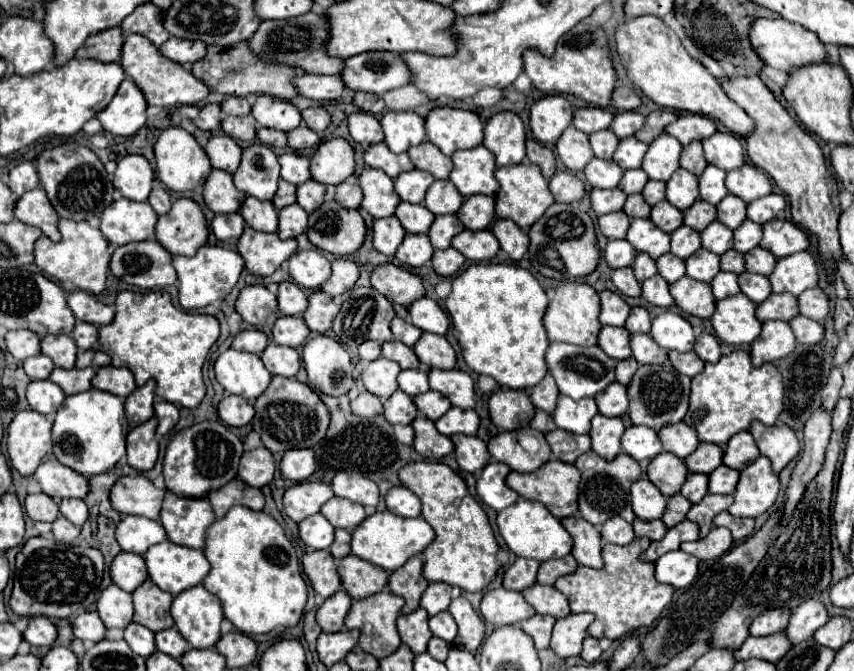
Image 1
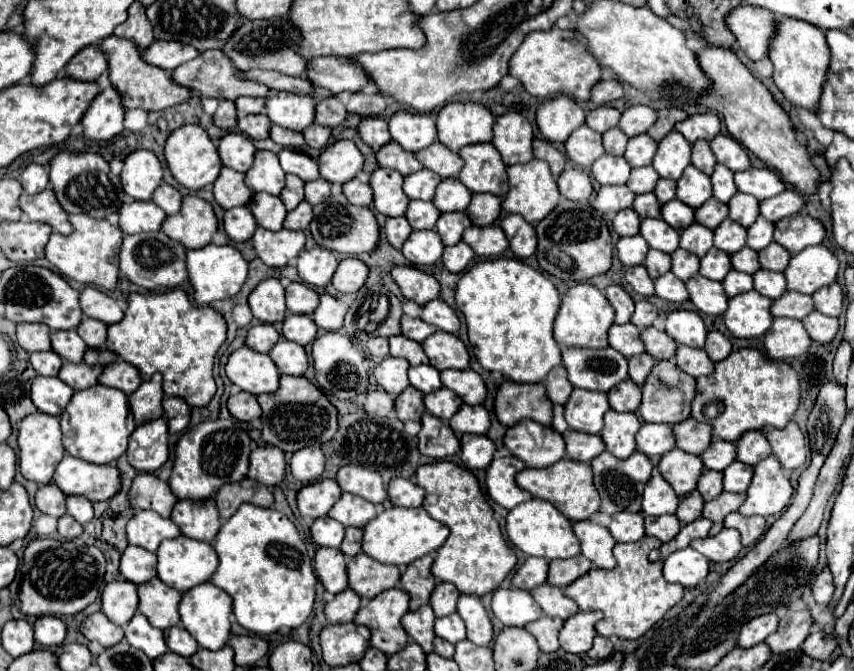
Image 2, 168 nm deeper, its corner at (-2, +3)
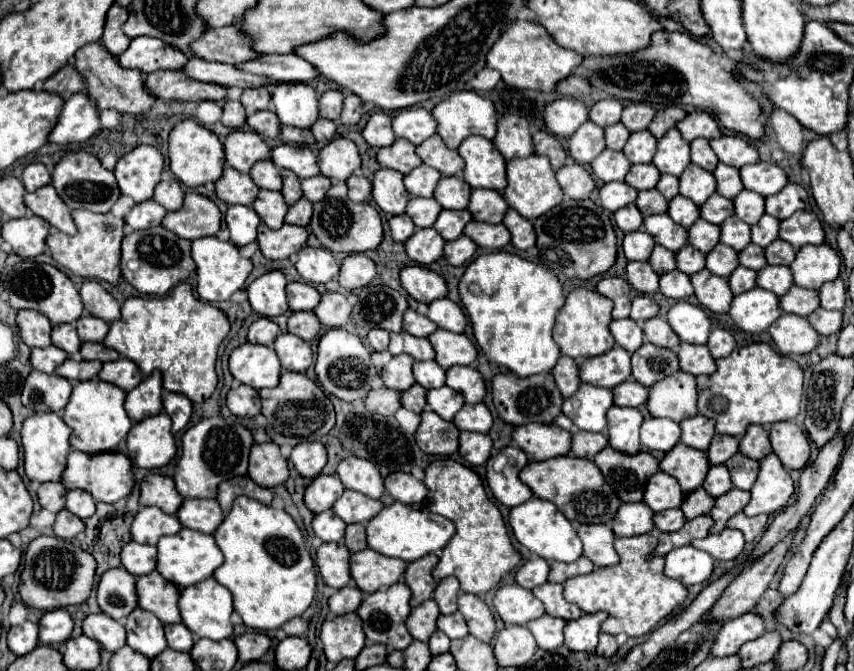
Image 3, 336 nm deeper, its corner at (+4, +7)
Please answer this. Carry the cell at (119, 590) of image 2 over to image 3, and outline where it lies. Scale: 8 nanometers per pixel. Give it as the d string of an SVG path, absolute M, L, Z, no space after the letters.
M124 568L104 572L98 584L98 604L104 614L114 620L124 620L136 608L136 576Z

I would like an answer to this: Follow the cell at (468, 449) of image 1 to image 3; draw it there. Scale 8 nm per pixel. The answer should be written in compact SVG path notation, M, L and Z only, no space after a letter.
M460 432L460 456L470 464L470 466L482 466L486 464L488 456L492 450L492 440L488 434L478 434L478 432Z

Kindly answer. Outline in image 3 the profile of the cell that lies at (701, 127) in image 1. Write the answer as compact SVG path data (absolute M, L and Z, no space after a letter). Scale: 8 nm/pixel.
M706 110L690 112L684 120L680 120L680 124L676 124L676 128L680 130L680 134L682 134L682 138L686 142L692 142L694 138L698 137L711 140L722 136L714 116L710 112L706 112Z

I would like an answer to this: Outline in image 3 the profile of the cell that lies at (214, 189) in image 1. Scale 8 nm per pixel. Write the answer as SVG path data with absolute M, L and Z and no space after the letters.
M226 164L222 178L216 182L216 196L226 204L242 204L252 206L258 196L258 186L252 182L248 174L236 172Z

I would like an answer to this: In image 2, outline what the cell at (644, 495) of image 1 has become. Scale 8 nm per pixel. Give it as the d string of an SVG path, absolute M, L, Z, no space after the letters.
M654 472L654 476L646 482L644 488L642 512L650 516L664 516L664 514L676 514L676 508L678 508L678 494L662 478L662 474Z

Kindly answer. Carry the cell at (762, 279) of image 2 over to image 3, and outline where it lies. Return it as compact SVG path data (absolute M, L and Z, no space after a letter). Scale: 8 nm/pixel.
M764 266L758 272L756 284L764 290L774 292L776 296L784 296L792 286L792 272L788 266Z

